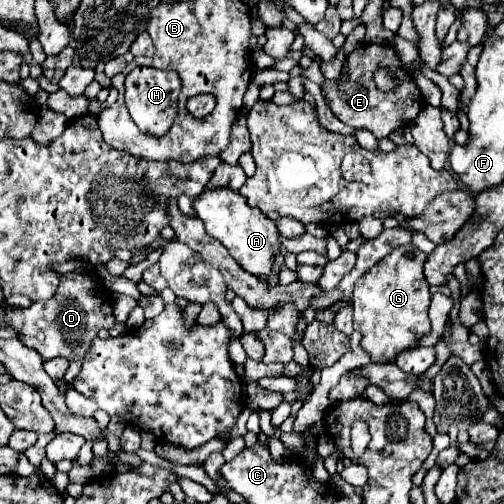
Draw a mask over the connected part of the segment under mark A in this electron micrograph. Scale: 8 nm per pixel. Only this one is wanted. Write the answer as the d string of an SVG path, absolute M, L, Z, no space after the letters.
M220 188L220 190L204 190L196 200L194 200L194 210L198 218L206 224L206 232L224 244L230 252L230 256L250 274L256 276L270 276L272 274L272 260L274 254L280 252L282 242L280 242L280 232L274 222L270 222L260 210L254 210L248 206L246 198L240 196L238 192L230 188Z

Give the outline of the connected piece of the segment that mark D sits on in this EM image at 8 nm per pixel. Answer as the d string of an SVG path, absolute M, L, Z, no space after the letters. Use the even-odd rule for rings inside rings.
M68 272L62 274L62 282L56 290L56 296L46 302L32 302L30 308L6 310L6 322L18 332L24 334L20 340L40 352L42 358L76 358L84 356L90 348L92 338L100 328L112 328L116 318L112 314L110 296L104 290L104 282L94 272Z

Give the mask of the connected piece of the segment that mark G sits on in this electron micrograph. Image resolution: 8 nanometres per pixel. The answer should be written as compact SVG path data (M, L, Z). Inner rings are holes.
M406 244L392 250L390 256L358 278L352 292L354 330L362 334L360 346L370 356L372 364L394 362L402 350L416 346L430 334L430 290L424 276L424 262L426 254L422 254L414 244Z

